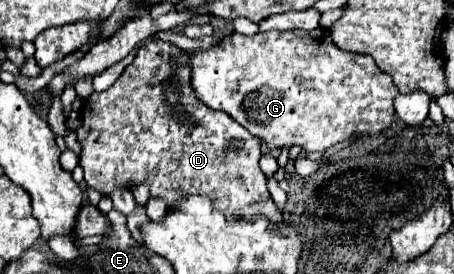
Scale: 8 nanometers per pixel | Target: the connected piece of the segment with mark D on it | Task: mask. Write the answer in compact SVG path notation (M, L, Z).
M147 41L139 49L135 61L107 91L93 93L85 101L81 111L81 127L77 129L77 139L83 149L79 165L85 171L85 183L103 195L115 187L127 189L127 185L145 183L151 189L151 197L161 197L167 205L173 205L173 201L179 201L185 193L199 193L207 195L213 201L213 207L225 213L225 217L241 217L247 221L265 217L271 223L279 223L283 215L267 191L265 173L259 169L259 137L237 125L237 121L233 121L227 113L201 105L189 85L189 69L173 67L169 63L173 53L183 51L165 41Z

